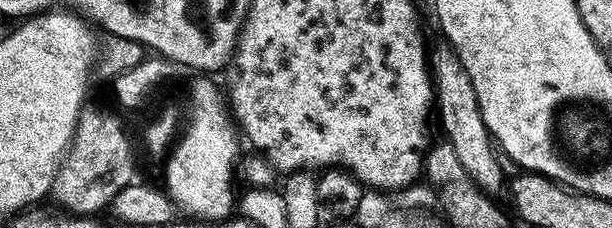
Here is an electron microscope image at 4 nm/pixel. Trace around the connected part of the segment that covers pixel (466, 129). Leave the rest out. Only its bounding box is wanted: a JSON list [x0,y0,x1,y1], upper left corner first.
[430,44,506,196]

